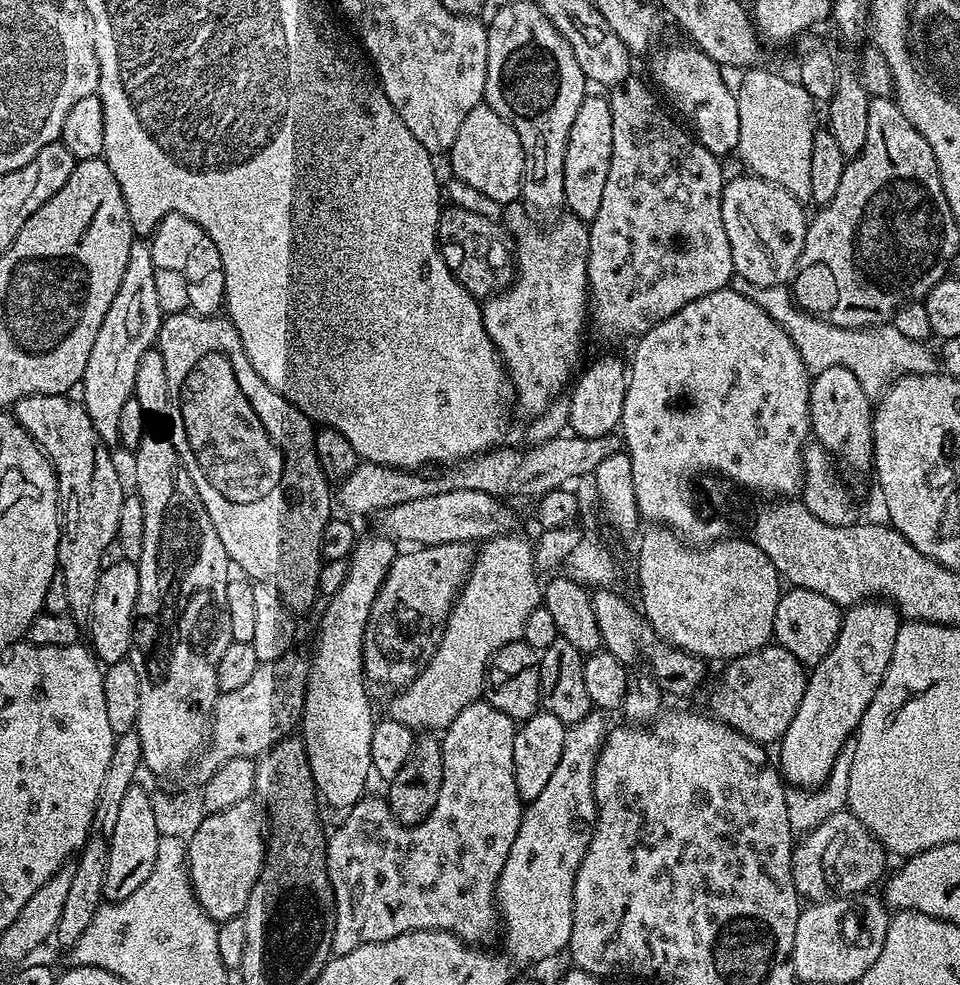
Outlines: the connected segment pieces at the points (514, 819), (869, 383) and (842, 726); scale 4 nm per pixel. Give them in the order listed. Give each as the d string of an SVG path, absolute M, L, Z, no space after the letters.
M483 698L475 700L470 706L466 706L462 710L462 714L458 714L458 718L454 718L452 725L443 733L444 773L442 774L442 790L438 794L438 802L434 806L434 810L420 824L409 826L396 821L394 814L388 808L387 799L383 795L365 794L361 796L355 806L347 809L345 816L348 817L333 832L331 829L326 846L326 870L336 903L336 914L330 924L332 956L350 954L350 950L358 950L358 946L363 944L386 942L390 938L398 938L398 934L406 934L407 932L453 932L468 946L488 946L488 943L495 936L497 939L498 929L501 927L502 921L496 906L496 883L502 874L502 866L506 866L506 854L510 854L510 846L514 846L514 838L518 835L518 826L522 822L525 810L525 805L518 794L516 771L514 770L514 738L517 727L517 721L512 720L506 714L502 714L502 710L494 710L494 706L490 706L488 701Z
M733 275L730 286L738 294L750 298L762 310L766 310L766 314L770 318L774 318L774 322L778 322L778 326L782 326L782 330L786 330L788 337L796 344L798 354L809 373L815 374L827 368L842 366L846 370L850 370L854 374L854 378L858 378L858 382L862 382L862 390L869 398L883 396L889 384L897 376L908 374L925 376L937 371L937 353L933 349L931 352L925 341L908 338L893 326L843 328L827 324L799 307L792 299L791 291L782 284L754 286L754 282L746 282L746 278Z
M861 602L853 604L843 613L840 621L840 633L826 658L818 662L808 678L802 702L798 706L798 714L794 714L794 722L786 730L786 734L778 742L780 760L778 767L783 779L797 788L814 789L828 783L828 775L840 752L845 751L850 737L859 728L862 714L870 706L886 670L890 666L890 658L894 654L894 638L898 638L898 630L902 617L887 602Z

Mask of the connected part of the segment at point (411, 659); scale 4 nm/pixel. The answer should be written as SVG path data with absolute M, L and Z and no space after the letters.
M471 543L450 545L416 546L410 551L401 551L390 566L374 606L370 606L370 618L364 630L364 679L369 685L377 684L380 688L403 690L412 684L416 675L430 662L438 650L444 633L444 624L452 612L461 588L464 587L468 573L474 563L474 548Z

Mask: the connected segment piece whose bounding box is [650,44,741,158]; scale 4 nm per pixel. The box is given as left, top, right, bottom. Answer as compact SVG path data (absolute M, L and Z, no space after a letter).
M685 45L653 51L650 72L671 104L690 122L689 127L699 143L716 157L724 158L740 144L741 127L735 93L728 88L717 63L699 48Z

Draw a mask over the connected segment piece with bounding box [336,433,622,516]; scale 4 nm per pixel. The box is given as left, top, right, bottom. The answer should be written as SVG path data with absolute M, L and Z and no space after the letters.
M617 433L592 439L582 439L575 434L561 434L544 443L531 445L524 452L505 446L498 446L459 461L456 465L441 471L444 473L436 477L426 477L425 473L414 470L361 461L355 470L339 483L336 498L339 505L341 502L346 509L368 516L388 507L454 489L474 489L499 498L539 498L555 489L565 487L572 478L593 475L604 458L621 451L622 440Z

